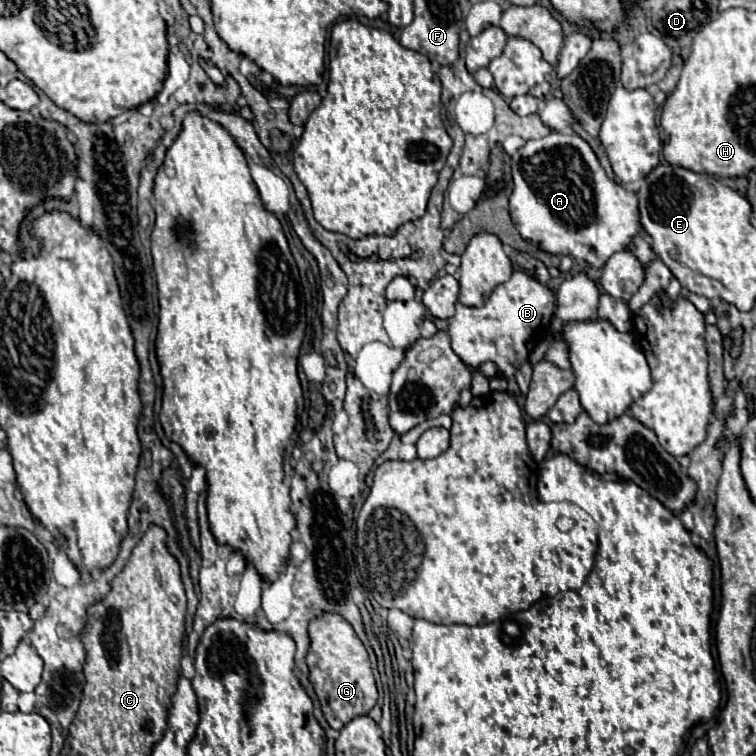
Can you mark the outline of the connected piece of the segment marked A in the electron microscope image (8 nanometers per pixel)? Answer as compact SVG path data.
M552 131L542 139L526 141L526 145L512 157L512 177L514 191L510 195L510 217L522 239L548 253L570 255L588 261L592 267L602 267L616 251L630 249L632 237L640 233L638 197L606 177L594 151L578 135Z

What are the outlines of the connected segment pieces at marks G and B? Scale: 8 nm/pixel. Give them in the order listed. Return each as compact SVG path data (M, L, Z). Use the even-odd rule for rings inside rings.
M322 613L308 625L310 649L306 663L310 667L310 681L314 683L320 707L332 729L342 729L358 715L368 715L368 711L378 701L378 691L374 683L374 673L368 661L366 647L354 633L352 625L340 613Z
M514 271L506 283L500 283L490 297L480 307L466 307L456 303L456 315L448 319L450 341L454 353L470 367L480 367L486 361L498 365L500 373L506 379L512 379L514 373L520 369L522 363L528 361L530 351L538 345L538 341L548 333L550 321L554 315L554 293L538 283L536 279L528 277L524 271ZM500 337L510 339L510 347L506 355L502 355L496 347Z

